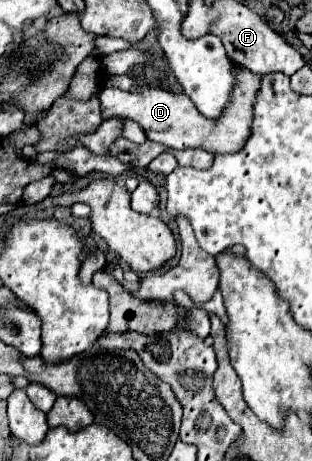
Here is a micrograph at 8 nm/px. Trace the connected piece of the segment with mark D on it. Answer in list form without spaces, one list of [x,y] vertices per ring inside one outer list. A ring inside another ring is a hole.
[[[235,68],[235,76],[239,84],[235,86],[231,104],[227,106],[227,112],[219,118],[219,122],[207,120],[197,112],[197,108],[191,104],[191,100],[185,94],[167,92],[163,88],[153,86],[141,86],[137,92],[125,92],[119,88],[103,88],[99,92],[101,100],[101,112],[103,118],[121,118],[121,120],[133,120],[139,126],[143,126],[149,140],[159,142],[167,148],[185,150],[185,148],[203,148],[207,152],[235,152],[247,142],[247,134],[251,130],[251,104],[255,98],[255,92],[259,88],[259,76],[253,72],[247,72],[245,68]]]

